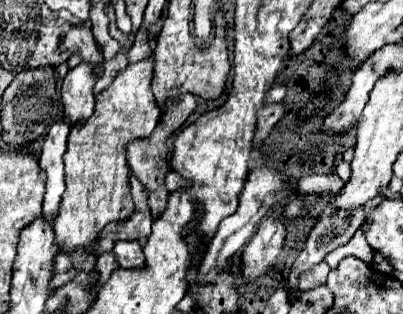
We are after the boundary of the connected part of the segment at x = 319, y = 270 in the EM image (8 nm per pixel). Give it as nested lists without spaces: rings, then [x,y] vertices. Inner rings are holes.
[[[320,262],[320,264],[314,266],[312,270],[300,274],[300,278],[298,278],[298,288],[300,288],[300,290],[306,290],[306,288],[312,288],[312,286],[324,284],[328,272],[330,272],[328,264],[326,264],[326,262]]]

